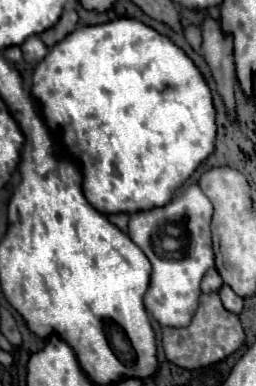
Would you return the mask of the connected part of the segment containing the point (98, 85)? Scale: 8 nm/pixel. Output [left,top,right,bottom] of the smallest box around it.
[32,17,216,215]

